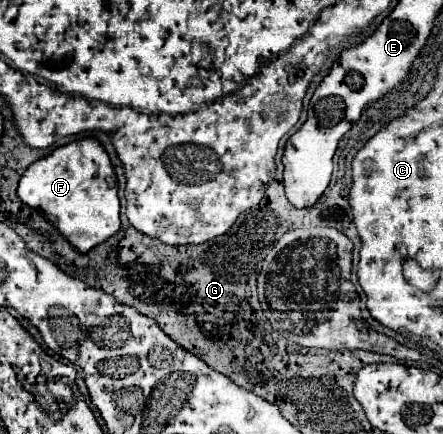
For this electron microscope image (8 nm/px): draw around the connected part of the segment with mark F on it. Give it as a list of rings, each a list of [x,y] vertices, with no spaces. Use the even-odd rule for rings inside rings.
[[[82,137],[56,147],[48,157],[34,161],[22,175],[18,197],[48,217],[78,251],[90,251],[120,229],[120,201],[112,161],[96,137]]]

